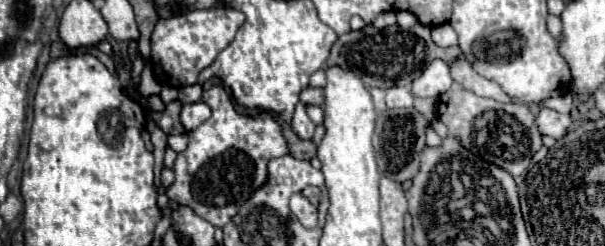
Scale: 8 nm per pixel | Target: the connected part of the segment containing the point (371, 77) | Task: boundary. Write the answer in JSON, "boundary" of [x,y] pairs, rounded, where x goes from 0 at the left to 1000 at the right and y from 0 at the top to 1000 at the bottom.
{"boundary":[[[696,93],[683,102],[679,118],[663,118],[660,102],[650,102],[633,126],[610,102],[597,126],[580,126],[574,142],[564,142],[554,167],[540,256],[564,264],[570,280],[587,280],[607,354],[643,362],[650,346],[679,346],[683,321],[689,321],[696,305],[699,272],[709,264],[716,240],[745,248],[759,224],[762,224],[759,191],[732,199],[732,191],[719,183],[712,159],[709,110],[702,110]]]}

